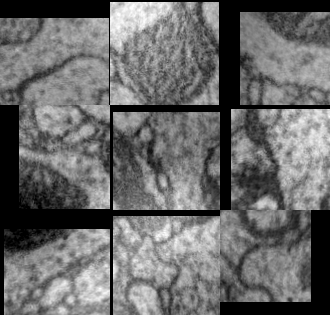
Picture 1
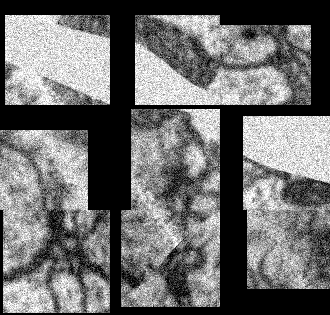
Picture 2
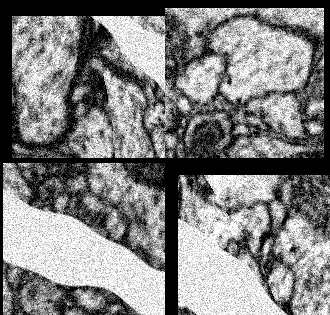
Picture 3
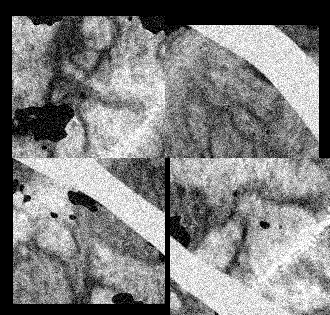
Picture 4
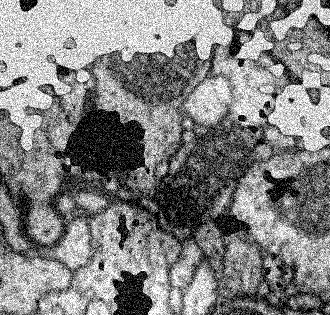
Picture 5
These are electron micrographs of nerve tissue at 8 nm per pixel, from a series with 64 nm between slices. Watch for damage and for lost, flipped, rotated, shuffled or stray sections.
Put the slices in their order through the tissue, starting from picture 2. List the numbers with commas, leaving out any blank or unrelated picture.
2, 4, 3, 1, 5

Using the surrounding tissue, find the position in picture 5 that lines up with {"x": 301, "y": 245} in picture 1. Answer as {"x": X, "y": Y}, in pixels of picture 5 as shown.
{"x": 10, "y": 255}

